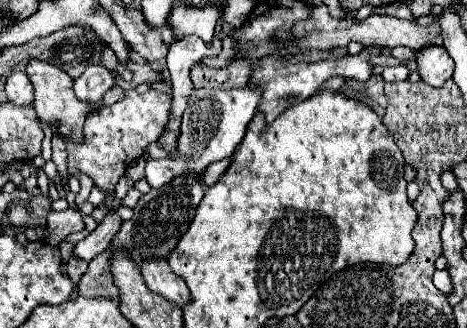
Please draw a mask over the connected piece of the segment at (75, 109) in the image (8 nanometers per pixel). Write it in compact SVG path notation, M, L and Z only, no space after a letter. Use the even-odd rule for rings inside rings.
M30 59L28 67L26 67L26 75L34 85L34 95L36 95L34 109L36 109L40 125L48 125L64 139L70 139L74 143L82 143L82 135L84 135L82 125L84 125L86 115L90 113L90 107L88 107L88 103L82 103L76 99L74 89L72 89L74 81L62 69L56 69L50 63L40 61L40 59Z

